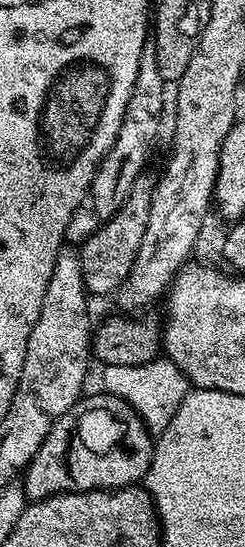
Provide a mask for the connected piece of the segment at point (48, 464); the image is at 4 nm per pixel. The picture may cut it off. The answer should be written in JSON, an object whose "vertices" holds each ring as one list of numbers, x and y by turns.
{"vertices":[[84,395,79,403,74,404,55,421,45,442,41,442,37,454,22,473,21,487,27,493,28,501,48,500,50,496,57,496,61,492,98,492,112,488,129,488,138,485,146,477,153,451,152,433,129,402,117,396,100,395]]}

